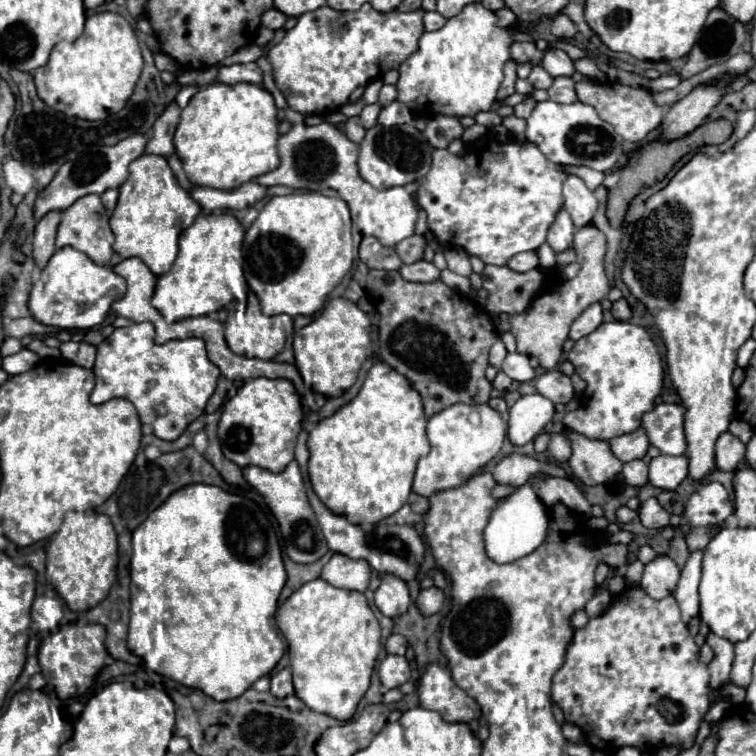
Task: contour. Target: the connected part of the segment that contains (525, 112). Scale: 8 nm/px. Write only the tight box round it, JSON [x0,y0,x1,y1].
[514,97,536,119]

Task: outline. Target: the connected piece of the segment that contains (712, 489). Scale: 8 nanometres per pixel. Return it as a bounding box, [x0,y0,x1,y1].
[684,483,734,527]

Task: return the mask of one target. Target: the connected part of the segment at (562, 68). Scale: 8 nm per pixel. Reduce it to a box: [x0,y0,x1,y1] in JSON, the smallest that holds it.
[540,49,574,77]

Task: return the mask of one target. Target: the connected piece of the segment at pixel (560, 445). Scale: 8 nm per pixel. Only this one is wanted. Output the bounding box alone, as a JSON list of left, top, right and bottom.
[548,433,570,461]

